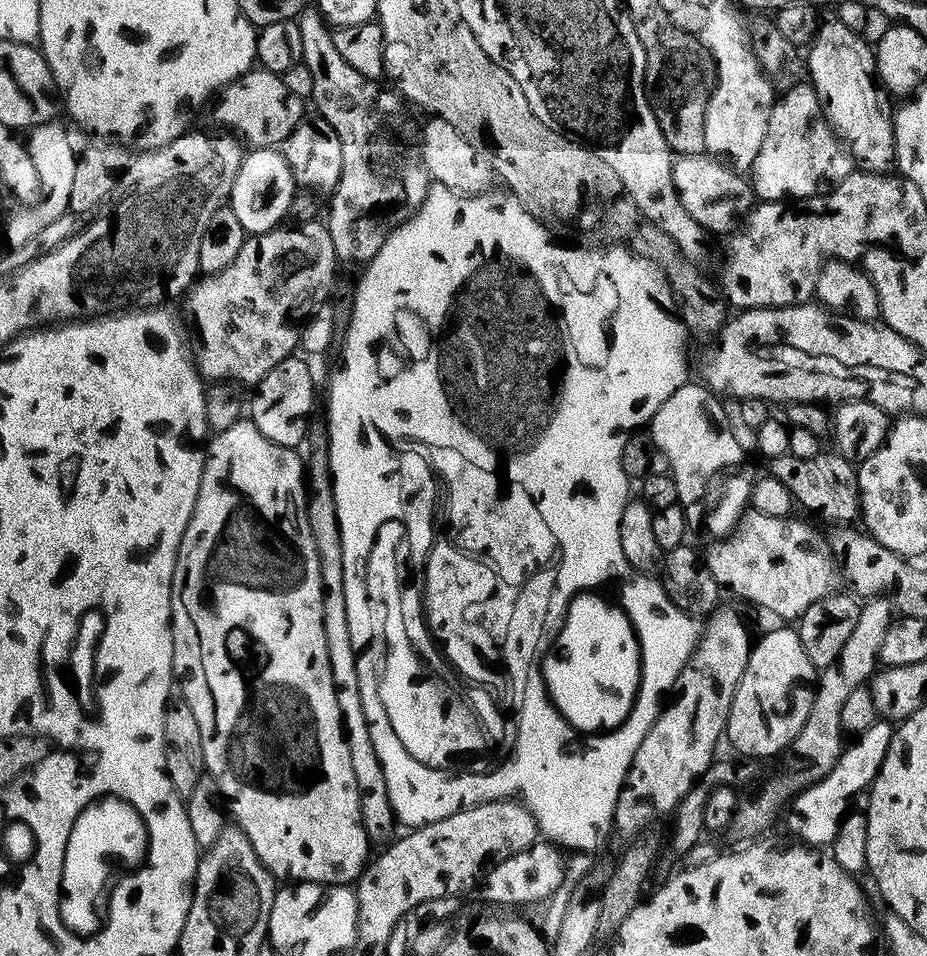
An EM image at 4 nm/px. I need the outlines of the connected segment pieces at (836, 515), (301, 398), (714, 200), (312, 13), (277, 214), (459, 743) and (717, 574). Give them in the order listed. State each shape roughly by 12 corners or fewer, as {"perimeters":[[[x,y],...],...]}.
{"perimeters":[[[834,450],[779,455],[767,473],[836,524],[860,513],[857,467]],[[287,356],[250,396],[270,442],[299,449],[316,400],[312,372]],[[677,157],[682,206],[710,234],[737,231],[758,200],[735,168]],[[319,8],[298,23],[311,103],[342,142],[326,217],[366,266],[430,177],[395,91],[339,56]],[[257,148],[230,206],[245,233],[271,232],[298,185],[282,153]],[[378,526],[368,597],[384,607],[380,697],[418,762],[484,752],[475,710],[404,613],[404,526]],[[745,511],[702,556],[727,591],[799,621],[837,587],[810,525]]]}

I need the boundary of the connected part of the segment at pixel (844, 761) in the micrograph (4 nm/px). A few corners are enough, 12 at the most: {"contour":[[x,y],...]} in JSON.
{"contour":[[864,731],[793,797],[785,818],[809,847],[836,839],[871,787],[888,740]]}

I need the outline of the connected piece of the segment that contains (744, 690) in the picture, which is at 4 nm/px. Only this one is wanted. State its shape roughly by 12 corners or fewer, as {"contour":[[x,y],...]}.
{"contour":[[799,631],[753,643],[728,715],[741,757],[802,730],[814,669]]}

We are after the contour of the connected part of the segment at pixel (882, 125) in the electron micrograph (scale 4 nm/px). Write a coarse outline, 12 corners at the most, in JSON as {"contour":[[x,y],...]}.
{"contour":[[834,18],[806,68],[853,161],[896,159],[894,104],[876,53]]}

